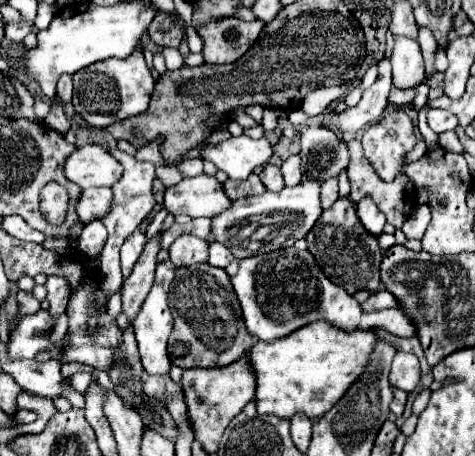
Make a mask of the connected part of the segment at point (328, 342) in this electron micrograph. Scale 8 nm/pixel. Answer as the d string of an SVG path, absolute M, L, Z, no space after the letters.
M317 320L271 344L257 342L249 350L251 366L257 372L257 412L291 418L301 412L309 418L325 414L363 374L379 336L375 330L345 332L327 320Z

